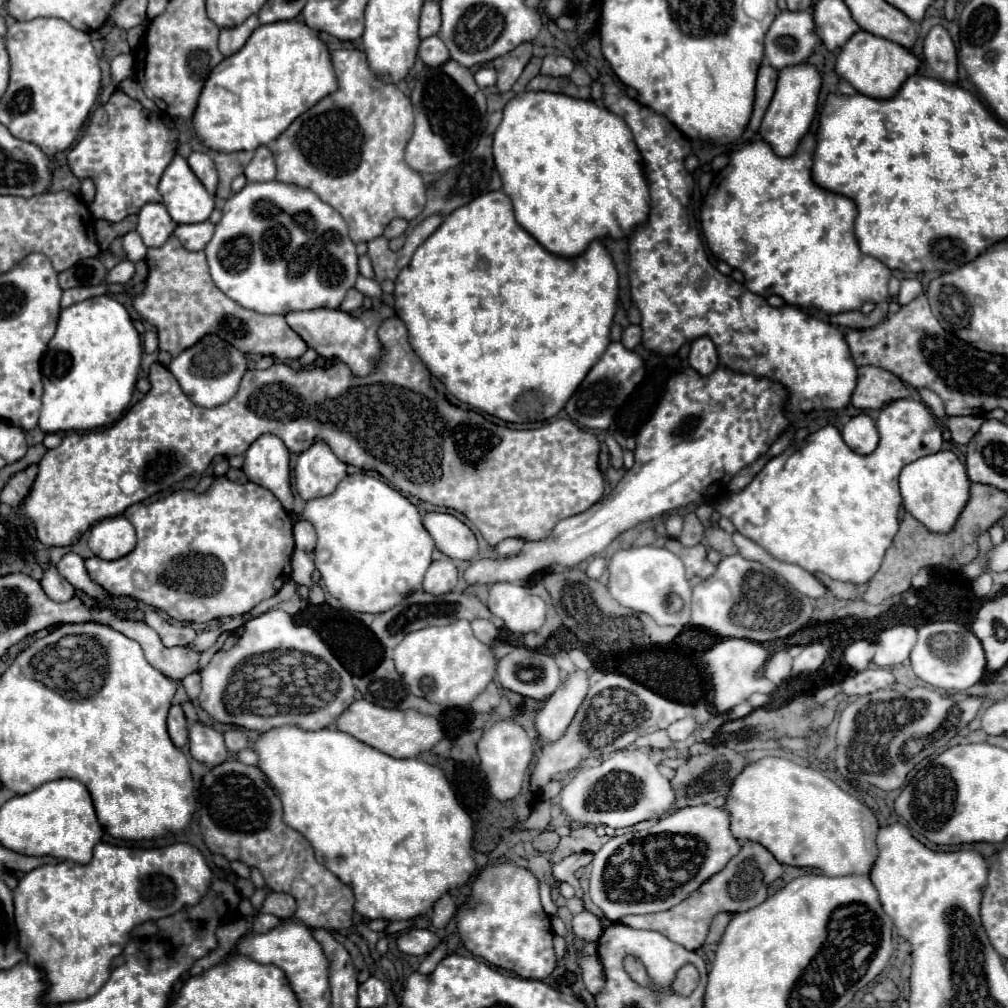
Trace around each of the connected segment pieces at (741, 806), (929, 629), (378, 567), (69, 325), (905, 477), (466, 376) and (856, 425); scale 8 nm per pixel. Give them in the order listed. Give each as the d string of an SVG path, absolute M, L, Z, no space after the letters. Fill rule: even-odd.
M764 757L748 765L734 779L730 795L726 797L726 809L732 817L732 835L740 841L748 839L762 843L782 865L820 869L828 877L868 875L874 859L878 857L876 835L880 825L876 821L876 815L820 771L796 765L788 759Z
M954 621L928 623L920 627L916 647L910 653L910 663L924 683L944 691L964 691L976 685L986 673L986 655L978 637Z
M368 472L347 475L332 495L310 499L302 517L310 521L318 533L314 565L322 575L320 579L344 609L378 615L382 611L390 611L390 607L396 607L406 599L406 595L422 587L424 573L432 563L434 541L422 525L422 515L416 505L378 477L368 475Z
M102 295L62 309L56 335L48 343L48 351L44 353L42 359L44 397L40 409L40 429L44 433L90 431L118 421L130 405L132 391L140 371L140 355L142 355L140 335L134 329L128 311L112 297Z
M940 451L902 469L900 493L908 513L912 513L928 531L946 535L946 531L954 527L954 519L958 519L962 507L966 507L966 499L970 499L970 479L966 475L966 467L952 451Z
M490 191L486 195L480 195L478 199L472 199L470 203L466 203L466 207L458 207L458 211L452 211L444 219L444 223L416 249L410 265L404 267L396 279L394 299L396 299L396 315L408 327L408 341L414 353L422 359L428 371L446 385L446 389L456 399L470 405L472 409L484 411L508 423L534 423L534 421L552 419L560 409L564 409L566 401L582 383L590 367L600 359L602 351L606 351L606 347L610 345L610 325L618 303L618 273L600 241L592 241L586 253L574 259L564 259L548 253L530 233L526 233L516 223L510 197L504 191Z
M860 413L856 417L852 417L844 429L842 429L842 439L846 441L846 445L860 453L860 455L868 455L872 453L876 447L878 447L878 429L876 429L876 423Z

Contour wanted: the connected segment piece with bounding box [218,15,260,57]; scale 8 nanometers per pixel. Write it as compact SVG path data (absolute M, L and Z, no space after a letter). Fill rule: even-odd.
M252 15L248 17L242 25L234 27L234 29L222 29L220 31L220 41L218 41L218 47L220 47L220 53L224 57L230 57L234 53L238 53L244 45L246 45L246 39L252 35L252 31L258 27L258 17Z

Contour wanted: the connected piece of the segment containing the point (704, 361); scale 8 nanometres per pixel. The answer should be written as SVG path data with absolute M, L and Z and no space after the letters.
M700 337L692 343L690 347L690 355L688 355L688 363L694 371L698 371L700 375L710 375L716 371L718 367L718 355L716 355L716 347L708 337Z

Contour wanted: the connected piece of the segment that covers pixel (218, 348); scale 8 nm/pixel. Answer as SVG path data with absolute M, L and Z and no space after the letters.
M208 335L200 339L194 347L182 351L176 359L172 359L168 369L178 379L182 391L186 391L186 395L196 405L216 407L234 397L234 393L238 391L240 379L248 367L246 367L246 357L236 347L228 345L216 335Z

